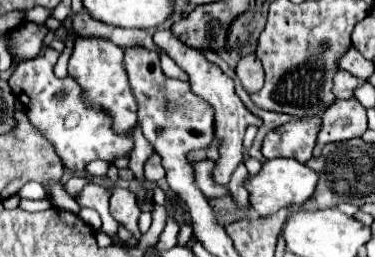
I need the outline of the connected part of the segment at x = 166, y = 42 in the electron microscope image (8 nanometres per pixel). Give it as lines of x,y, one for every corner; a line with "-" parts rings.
157,30
153,34
153,42
159,48
163,48
189,74
189,78
191,78
189,80
191,82
191,92
195,92
195,96
203,96
203,100
207,100
207,104
211,104
211,108
215,112
215,138
219,140
219,158
215,160
213,180
219,186
227,186
229,180
231,180
231,174
235,172
235,168
243,160
243,134
245,134
245,128
249,124
261,126
261,120
257,116
253,116
243,106
243,102
237,98
237,94
233,90
233,80
229,76
225,76
215,64
207,62
199,50
181,44
169,30

